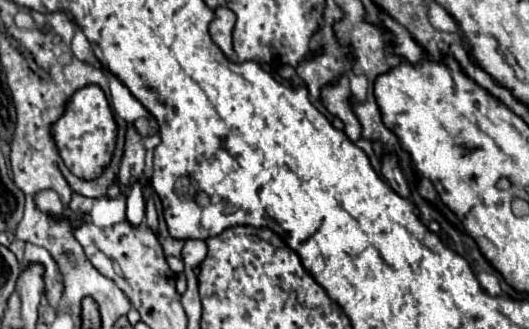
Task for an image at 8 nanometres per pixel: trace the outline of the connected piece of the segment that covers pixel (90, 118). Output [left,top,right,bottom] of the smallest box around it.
[50,84,118,180]

